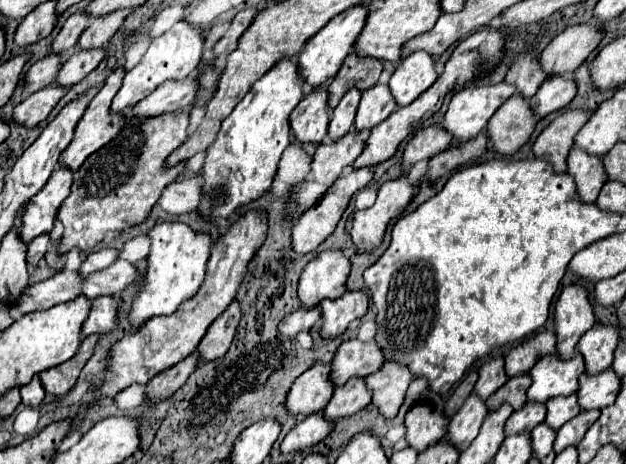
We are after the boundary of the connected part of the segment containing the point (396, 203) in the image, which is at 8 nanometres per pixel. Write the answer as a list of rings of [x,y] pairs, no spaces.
[[[400,175],[398,179],[386,181],[378,189],[376,203],[368,209],[354,213],[354,227],[350,231],[354,245],[360,251],[374,251],[382,243],[390,219],[400,217],[400,213],[408,207],[408,203],[418,191],[420,185],[410,183],[408,175]]]

